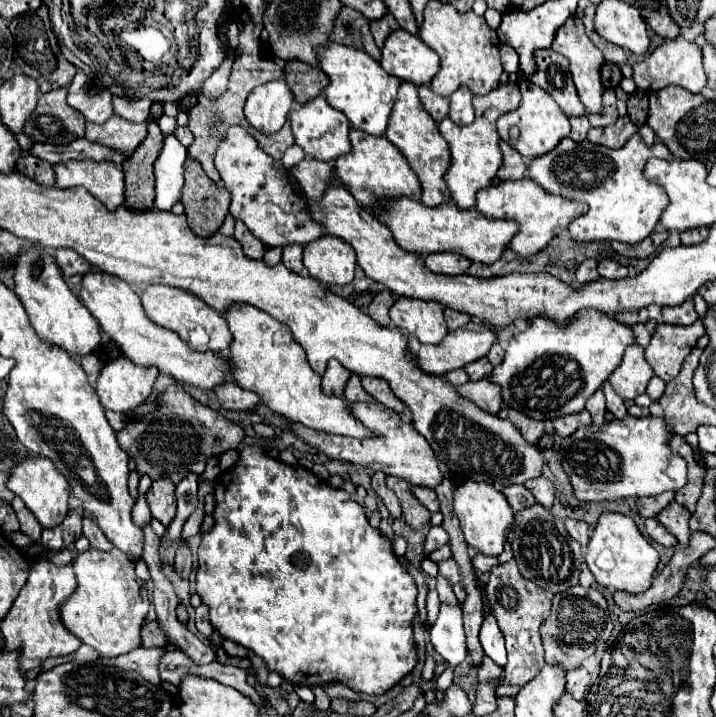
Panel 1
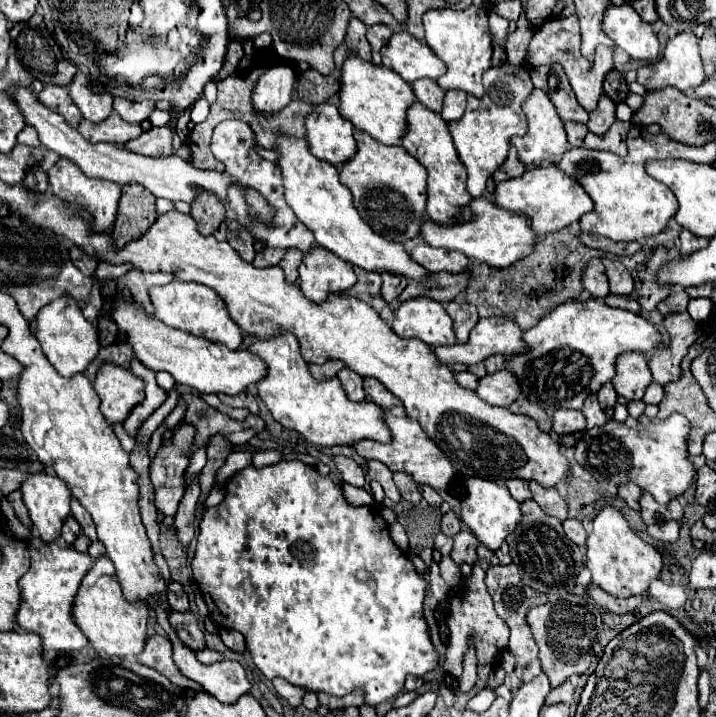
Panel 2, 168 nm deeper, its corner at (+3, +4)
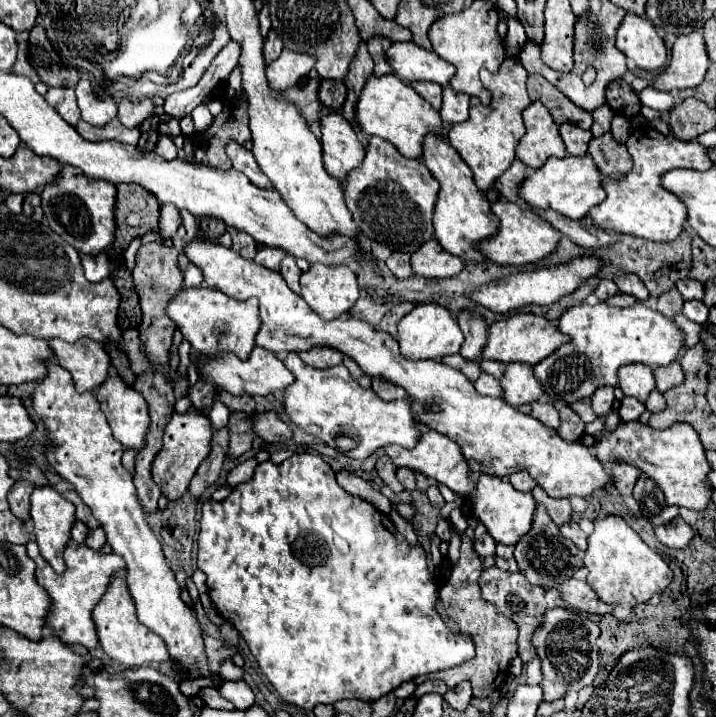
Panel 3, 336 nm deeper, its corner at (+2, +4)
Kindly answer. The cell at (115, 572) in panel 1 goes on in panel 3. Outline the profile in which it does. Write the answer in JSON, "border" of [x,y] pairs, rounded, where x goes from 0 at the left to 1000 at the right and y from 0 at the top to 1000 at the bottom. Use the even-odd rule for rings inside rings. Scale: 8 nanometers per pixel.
{"border":[[[156,802],[154,813],[156,816],[151,816],[140,841],[128,852],[128,866],[134,872],[137,894],[140,894],[140,902],[145,905],[145,911],[173,930],[198,930],[198,927],[218,927],[218,925],[235,922],[237,914],[232,908],[229,894],[193,866],[190,847],[187,847],[182,827],[179,827],[173,805]]]}

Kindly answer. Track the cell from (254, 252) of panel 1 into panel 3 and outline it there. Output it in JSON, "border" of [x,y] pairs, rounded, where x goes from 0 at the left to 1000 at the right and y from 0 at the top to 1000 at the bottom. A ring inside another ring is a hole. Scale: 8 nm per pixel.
{"border":[[[318,317],[318,325],[324,328],[324,347],[335,353],[341,361],[355,361],[355,356],[360,353],[360,339],[344,325],[332,322],[330,317]]]}

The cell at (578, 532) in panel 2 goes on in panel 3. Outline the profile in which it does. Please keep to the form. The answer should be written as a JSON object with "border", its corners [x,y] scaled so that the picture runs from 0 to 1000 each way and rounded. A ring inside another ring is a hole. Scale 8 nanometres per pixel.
{"border":[[[804,727],[788,729],[788,732],[782,735],[782,743],[785,743],[791,752],[796,752],[799,757],[804,757],[804,763],[807,763],[810,768],[818,768],[818,763],[821,763],[821,749],[818,749],[818,743],[807,735]]]}

